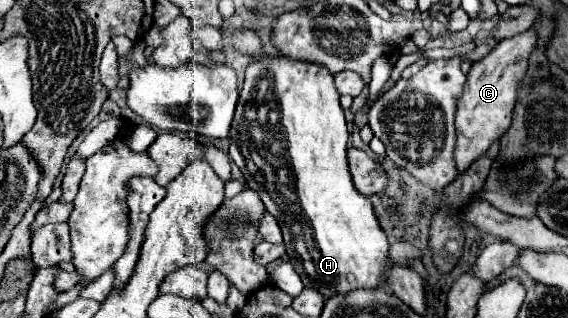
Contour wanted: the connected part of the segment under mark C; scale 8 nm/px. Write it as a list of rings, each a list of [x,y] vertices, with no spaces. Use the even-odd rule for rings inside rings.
[[[532,26],[526,32],[500,40],[486,58],[472,64],[464,94],[456,110],[458,140],[456,140],[454,156],[456,156],[458,172],[464,172],[478,156],[482,156],[490,148],[492,142],[496,142],[510,128],[520,82],[528,70],[530,54],[536,50],[536,42],[538,42],[538,28]]]

